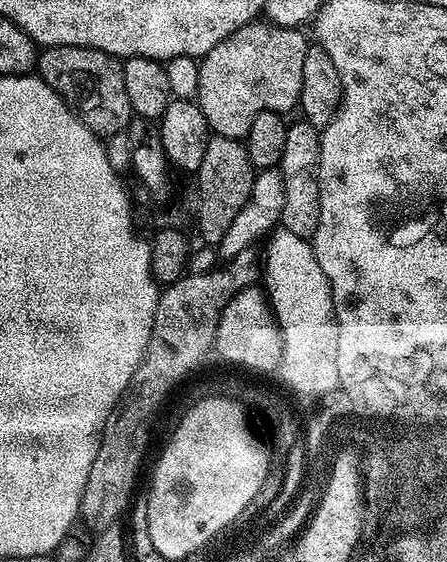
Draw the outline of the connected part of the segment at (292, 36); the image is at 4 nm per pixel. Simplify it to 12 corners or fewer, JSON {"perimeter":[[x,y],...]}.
{"perimeter":[[252,21],[202,56],[197,102],[243,141],[298,108],[309,46]]}

